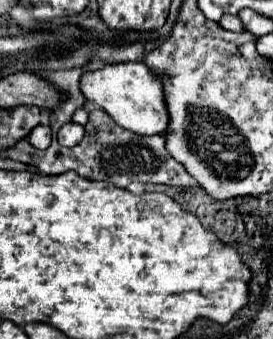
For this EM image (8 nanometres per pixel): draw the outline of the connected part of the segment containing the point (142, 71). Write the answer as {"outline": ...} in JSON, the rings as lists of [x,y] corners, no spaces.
{"outline":[[[143,62],[109,64],[99,70],[89,70],[81,76],[81,92],[89,102],[95,102],[101,110],[105,110],[121,128],[145,136],[163,134],[167,130],[169,114],[163,102],[163,84]]]}

